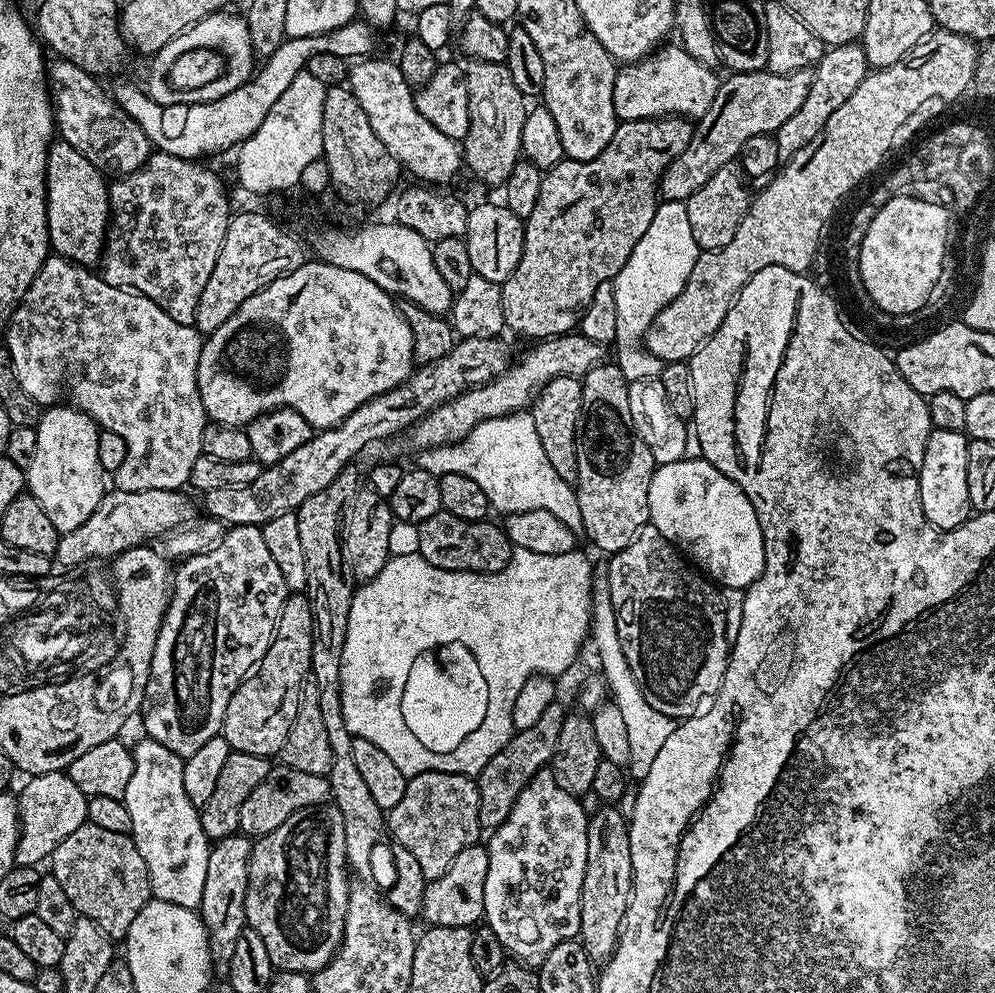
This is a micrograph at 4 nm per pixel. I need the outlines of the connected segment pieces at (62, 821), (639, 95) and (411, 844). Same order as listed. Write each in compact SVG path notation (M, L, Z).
M67 771L47 772L41 776L33 776L27 781L21 792L18 792L20 806L20 837L16 847L16 864L22 868L40 866L40 863L51 857L52 851L63 840L70 838L78 826L88 823L88 801L90 797L82 794L78 786L74 786Z
M678 44L663 45L637 62L617 69L614 84L614 108L619 121L651 120L662 116L683 116L697 120L706 114L720 89L719 75L698 63Z
M423 772L411 777L398 806L387 809L386 828L395 843L414 854L425 880L446 874L450 862L481 839L475 779L457 772Z

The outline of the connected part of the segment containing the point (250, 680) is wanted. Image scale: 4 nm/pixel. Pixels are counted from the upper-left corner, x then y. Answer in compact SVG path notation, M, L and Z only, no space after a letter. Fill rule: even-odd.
M289 595L282 606L282 614L276 623L276 632L272 636L266 654L260 659L254 671L240 683L238 690L234 690L234 694L230 698L230 706L226 706L222 735L231 751L242 754L258 754L269 758L275 757L275 752L276 755L283 753L284 744L290 734L290 726L294 726L294 718L298 714L300 691L306 677L312 670L312 651L314 650L315 637L314 614L307 595Z

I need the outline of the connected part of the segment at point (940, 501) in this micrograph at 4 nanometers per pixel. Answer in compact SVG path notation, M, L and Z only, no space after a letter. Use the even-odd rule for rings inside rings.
M933 428L920 458L920 505L935 528L951 530L969 519L972 503L966 490L966 454L969 437L964 432Z

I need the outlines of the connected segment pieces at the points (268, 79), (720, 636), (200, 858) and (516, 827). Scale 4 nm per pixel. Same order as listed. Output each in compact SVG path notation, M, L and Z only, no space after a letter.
M355 18L344 26L317 36L287 37L278 46L278 50L274 50L274 54L266 58L263 63L265 65L255 71L251 80L247 80L236 90L231 90L230 94L205 104L159 104L148 97L147 91L141 85L139 88L128 80L118 81L110 88L110 95L124 113L134 118L138 126L142 126L155 151L199 161L201 158L208 158L204 156L224 152L235 144L243 145L251 140L262 122L266 122L270 106L274 106L274 102L282 98L286 86L290 86L290 82L294 82L294 78L305 71L314 54L338 54L338 58L346 61L367 57L372 48L372 31L374 28L371 23Z
M651 526L643 528L632 539L630 546L615 553L609 560L612 561L607 561L606 567L610 600L617 618L618 639L642 697L655 710L673 718L697 715L705 701L720 691L728 670L730 641L726 634L726 610L721 589L711 579L701 575L672 541Z
M147 738L141 739L140 745L132 748L134 758L134 774L130 774L130 786L126 786L123 802L126 810L130 810L130 833L138 846L138 854L142 854L142 862L148 867L148 877L152 887L152 895L157 900L165 900L174 906L199 909L202 902L202 886L206 883L206 862L210 841L202 830L200 813L186 798L186 786L182 783L184 760L178 754L166 750L158 742Z
M551 767L543 768L541 772L534 774L530 778L526 790L522 790L522 794L518 794L518 802L514 802L514 810L510 810L510 818L506 818L506 822L502 822L502 826L498 826L489 835L492 837L486 840L488 857L490 858L490 870L486 870L486 890L484 891L484 915L482 920L486 927L497 936L498 942L501 943L505 953L528 966L540 965L546 958L546 954L550 954L550 950L554 950L554 946L558 946L558 942L577 939L580 934L580 895L582 894L582 878L586 874L586 842L588 841L589 813L587 811L584 812L584 808L579 802L581 801L565 788Z

